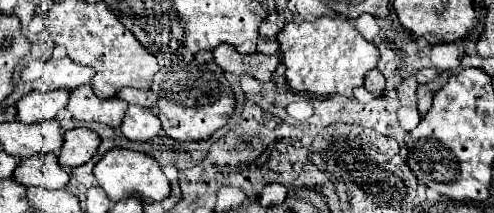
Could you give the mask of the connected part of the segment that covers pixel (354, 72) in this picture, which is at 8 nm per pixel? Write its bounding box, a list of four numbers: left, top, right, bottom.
[277,17,385,97]

